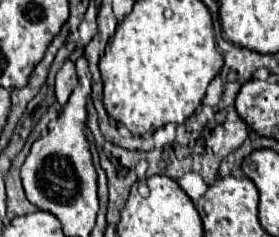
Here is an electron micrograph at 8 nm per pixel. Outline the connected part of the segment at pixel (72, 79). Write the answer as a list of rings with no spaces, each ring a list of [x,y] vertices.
[[[66,61],[62,65],[62,69],[56,73],[56,101],[60,105],[66,105],[70,93],[74,91],[78,83],[78,75],[76,75],[76,67],[72,61]]]

